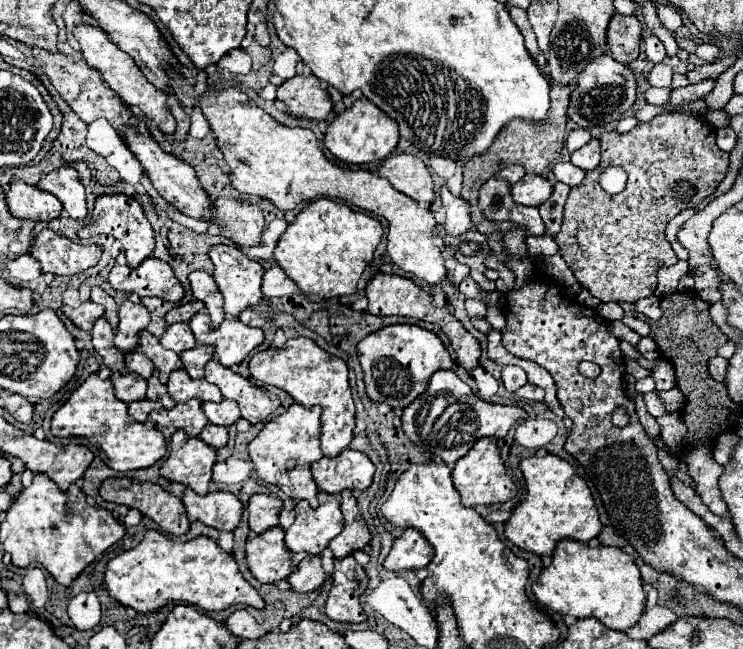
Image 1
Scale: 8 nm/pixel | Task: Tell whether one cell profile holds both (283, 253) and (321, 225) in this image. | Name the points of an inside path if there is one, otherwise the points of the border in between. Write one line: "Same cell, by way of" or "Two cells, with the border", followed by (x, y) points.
Same cell, by way of (306, 236)

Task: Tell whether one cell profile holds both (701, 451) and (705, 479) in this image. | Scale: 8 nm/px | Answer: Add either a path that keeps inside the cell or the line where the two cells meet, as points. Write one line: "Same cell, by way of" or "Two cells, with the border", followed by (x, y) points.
Same cell, by way of (703, 465)

